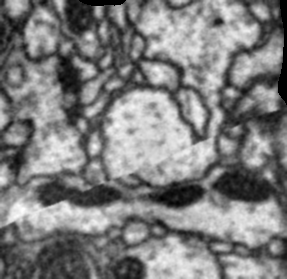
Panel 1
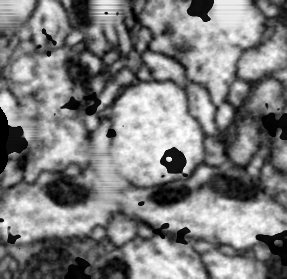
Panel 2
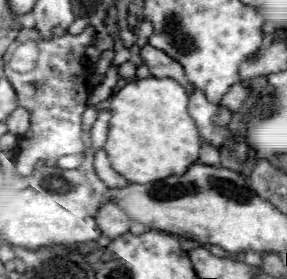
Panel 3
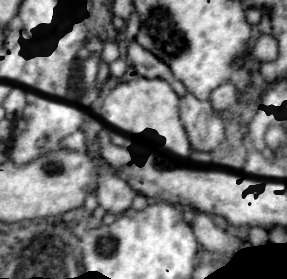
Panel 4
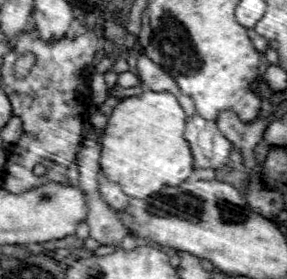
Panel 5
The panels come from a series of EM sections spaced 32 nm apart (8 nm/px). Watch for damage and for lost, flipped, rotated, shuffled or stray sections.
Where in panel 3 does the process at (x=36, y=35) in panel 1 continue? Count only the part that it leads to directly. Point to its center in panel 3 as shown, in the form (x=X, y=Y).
(x=54, y=13)

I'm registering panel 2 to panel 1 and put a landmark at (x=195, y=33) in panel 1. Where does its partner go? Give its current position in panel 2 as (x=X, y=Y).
(x=202, y=27)

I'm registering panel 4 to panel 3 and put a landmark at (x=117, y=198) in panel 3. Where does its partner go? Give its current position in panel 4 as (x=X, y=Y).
(x=118, y=174)

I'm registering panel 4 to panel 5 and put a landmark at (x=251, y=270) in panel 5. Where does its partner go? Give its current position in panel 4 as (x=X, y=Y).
(x=263, y=223)

